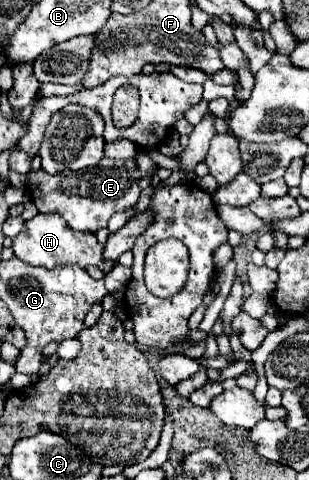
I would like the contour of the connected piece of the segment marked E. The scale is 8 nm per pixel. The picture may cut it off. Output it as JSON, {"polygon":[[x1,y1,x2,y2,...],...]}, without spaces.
{"polygon":[[103,156,103,160,97,166,85,168,85,170,63,170,59,174,47,174,45,170,37,170,37,172,29,172,29,196,35,202,37,210,43,214,49,212,57,212,61,214,67,224,73,230,81,230,81,232,97,232,99,228,107,226,109,218,115,212,127,210,133,204,137,204,141,188,139,188,139,170,137,170,137,162,135,158,127,158,127,160,119,160,119,158,107,158]]}

